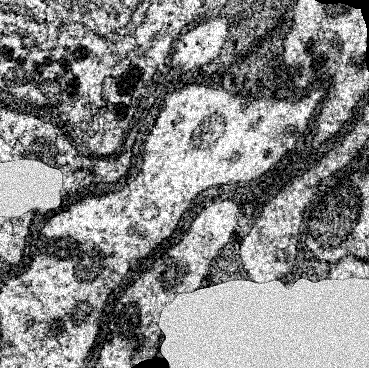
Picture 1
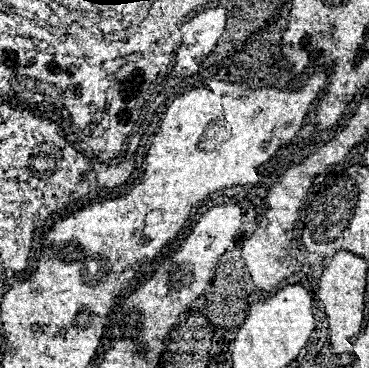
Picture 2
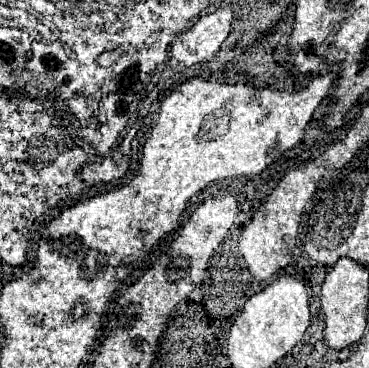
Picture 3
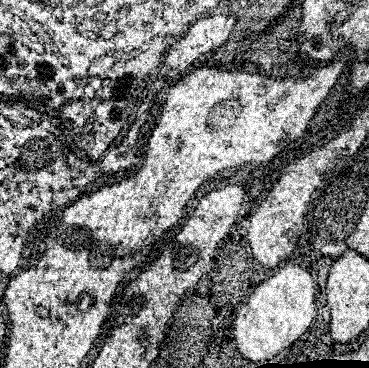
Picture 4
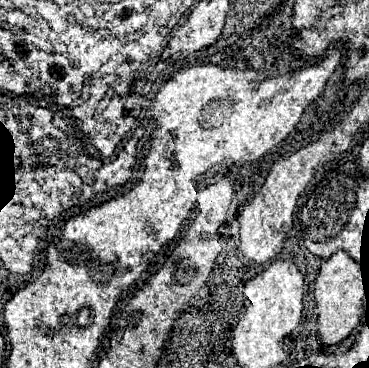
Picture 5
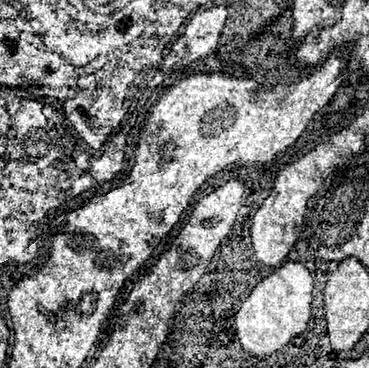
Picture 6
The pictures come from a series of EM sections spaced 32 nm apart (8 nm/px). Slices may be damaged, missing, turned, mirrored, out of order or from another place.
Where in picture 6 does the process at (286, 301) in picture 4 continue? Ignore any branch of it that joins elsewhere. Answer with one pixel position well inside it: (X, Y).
(279, 307)

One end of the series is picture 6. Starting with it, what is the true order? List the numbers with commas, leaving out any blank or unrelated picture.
6, 5, 4, 3, 2, 1

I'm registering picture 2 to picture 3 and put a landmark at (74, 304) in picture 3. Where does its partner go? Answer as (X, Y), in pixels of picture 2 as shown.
(78, 310)

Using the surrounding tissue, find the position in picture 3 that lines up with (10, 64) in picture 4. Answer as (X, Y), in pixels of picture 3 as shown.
(16, 56)

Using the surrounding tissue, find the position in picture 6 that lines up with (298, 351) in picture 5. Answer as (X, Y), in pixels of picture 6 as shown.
(309, 355)

